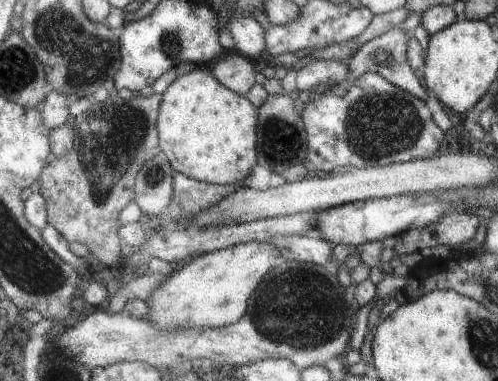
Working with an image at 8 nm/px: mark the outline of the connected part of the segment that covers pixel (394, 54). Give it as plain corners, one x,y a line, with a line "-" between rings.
397,25
393,27
393,29
387,29
385,34
366,42
348,61
346,81
352,83
365,72
375,72
411,95
421,98
423,101
429,99
427,90
419,80
419,74
408,64
406,58
407,40
411,35
413,35
413,33
405,34
405,31

